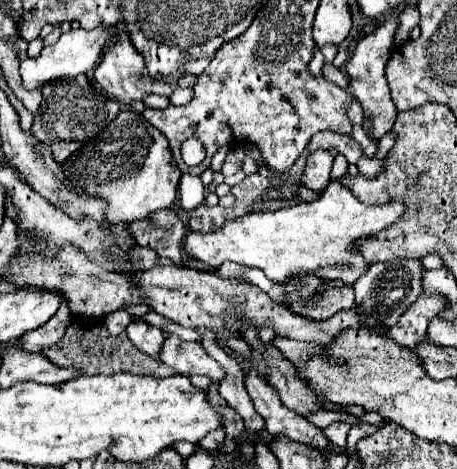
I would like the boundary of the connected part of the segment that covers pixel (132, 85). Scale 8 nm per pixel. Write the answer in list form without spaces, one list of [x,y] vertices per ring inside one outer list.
[[[120,32],[118,40],[106,50],[102,62],[98,64],[98,68],[94,72],[94,78],[110,98],[116,98],[122,104],[144,100],[148,94],[172,96],[172,92],[176,90],[176,84],[164,84],[164,82],[158,82],[158,80],[148,76],[146,66],[144,66],[144,58],[140,56],[140,52],[136,52],[134,44],[130,42],[128,32]]]

